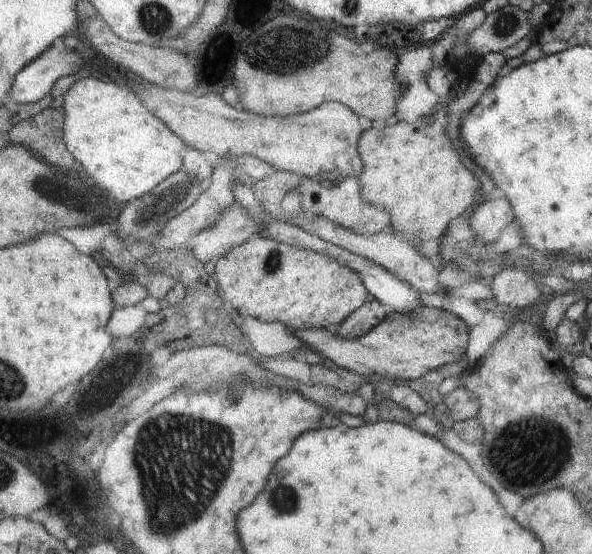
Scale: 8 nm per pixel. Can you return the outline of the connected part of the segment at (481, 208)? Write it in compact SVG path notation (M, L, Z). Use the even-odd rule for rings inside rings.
M505 199L494 201L481 200L472 208L469 224L475 233L475 239L484 243L494 243L499 233L513 219L510 204Z

